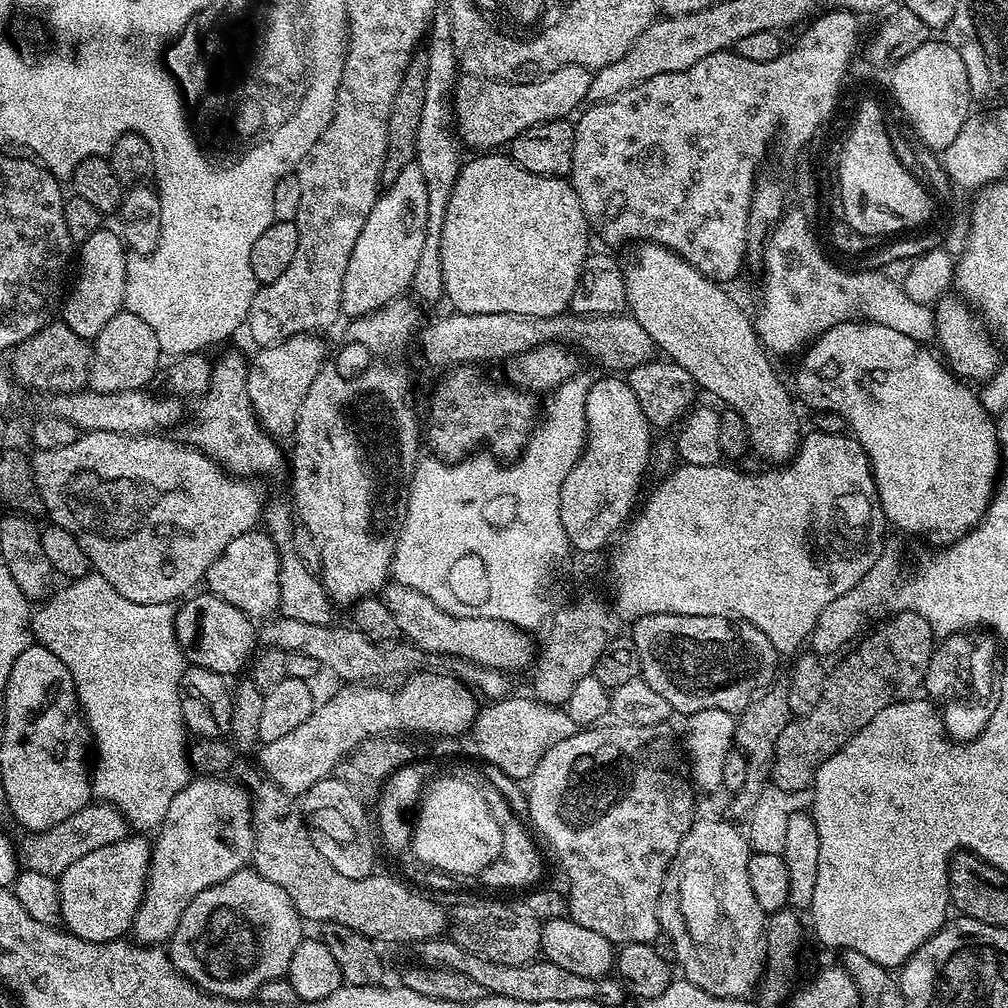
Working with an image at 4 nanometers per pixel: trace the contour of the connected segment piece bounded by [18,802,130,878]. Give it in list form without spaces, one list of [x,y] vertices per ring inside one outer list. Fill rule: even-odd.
[[[90,802],[82,810],[78,810],[78,814],[70,814],[70,818],[66,818],[58,826],[45,832],[25,835],[25,840],[18,844],[18,852],[24,868],[59,878],[66,866],[74,866],[74,862],[78,862],[78,858],[85,854],[90,854],[90,850],[98,850],[98,846],[110,846],[110,842],[125,840],[128,835],[130,825],[116,805]]]

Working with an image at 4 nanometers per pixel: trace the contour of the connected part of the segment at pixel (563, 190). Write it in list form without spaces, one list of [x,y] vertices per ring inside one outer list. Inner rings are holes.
[[[476,154],[473,160],[465,159],[460,165],[460,173],[454,182],[454,190],[450,190],[450,202],[446,206],[446,218],[442,222],[440,235],[440,257],[442,258],[442,286],[444,296],[453,304],[456,312],[466,314],[518,314],[519,316],[558,316],[569,311],[576,284],[580,281],[580,271],[584,259],[590,254],[588,236],[590,225],[584,217],[582,206],[578,202],[578,194],[572,189],[567,179],[559,176],[539,176],[530,174],[530,170],[522,170],[512,161],[511,155]]]

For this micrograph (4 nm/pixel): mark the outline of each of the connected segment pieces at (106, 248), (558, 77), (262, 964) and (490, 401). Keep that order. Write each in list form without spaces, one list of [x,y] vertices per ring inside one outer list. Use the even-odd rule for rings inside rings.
[[[108,226],[100,227],[94,234],[90,234],[90,238],[86,238],[84,244],[79,245],[78,260],[80,256],[80,273],[76,276],[76,285],[73,286],[72,293],[70,293],[70,288],[67,295],[63,297],[62,323],[70,326],[70,330],[74,330],[74,334],[78,334],[83,340],[95,341],[96,335],[102,330],[102,326],[106,326],[106,322],[110,322],[110,318],[114,318],[114,314],[118,314],[124,308],[126,266],[129,260],[129,257],[124,252],[126,253],[126,245],[121,233],[116,230],[111,232]]]
[[[577,64],[562,66],[541,80],[530,80],[526,84],[461,75],[454,89],[455,131],[467,147],[469,144],[476,148],[472,150],[496,150],[499,144],[511,145],[512,140],[518,138],[522,130],[530,130],[530,126],[571,117],[588,100],[591,81],[592,72]]]
[[[245,866],[230,874],[230,878],[218,882],[218,886],[202,890],[202,894],[186,906],[186,914],[182,914],[178,930],[174,930],[166,951],[176,971],[181,972],[201,992],[227,1000],[252,1000],[262,985],[279,980],[287,973],[290,958],[294,958],[294,950],[298,950],[302,939],[300,924],[302,917],[297,914],[286,890],[282,890],[282,886],[274,886],[270,878],[262,878],[255,868]]]
[[[456,366],[441,375],[444,377],[428,408],[428,424],[426,420],[426,444],[439,459],[464,461],[483,444],[504,462],[515,460],[524,451],[538,416],[538,404],[536,408],[535,399],[515,386],[483,380],[480,372],[476,366]]]

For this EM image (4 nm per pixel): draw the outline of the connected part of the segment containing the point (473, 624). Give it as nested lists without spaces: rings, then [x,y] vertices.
[[[389,583],[383,589],[382,599],[390,614],[394,614],[397,633],[425,654],[437,652],[440,656],[461,656],[461,661],[478,664],[482,668],[498,668],[504,674],[508,674],[511,668],[533,663],[532,640],[528,637],[531,635],[525,629],[501,620],[451,616],[438,607],[426,606],[420,592],[405,584]]]

